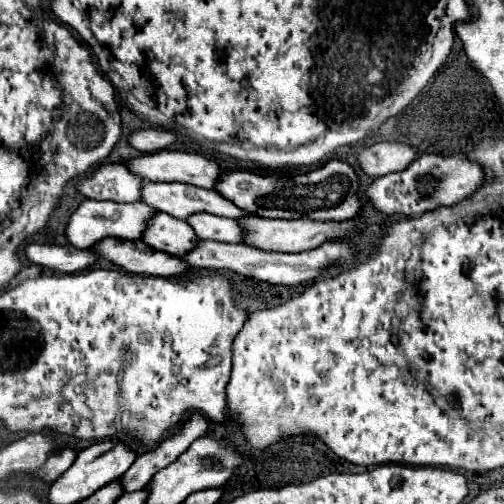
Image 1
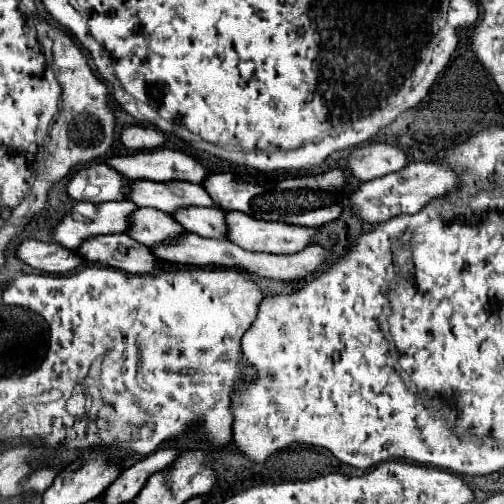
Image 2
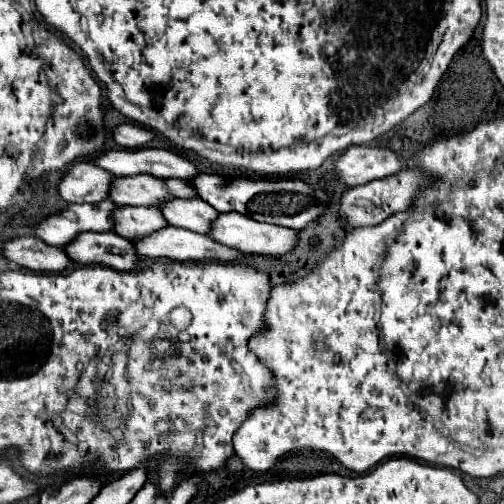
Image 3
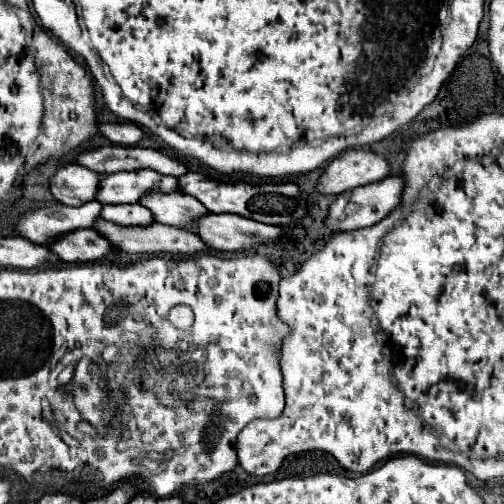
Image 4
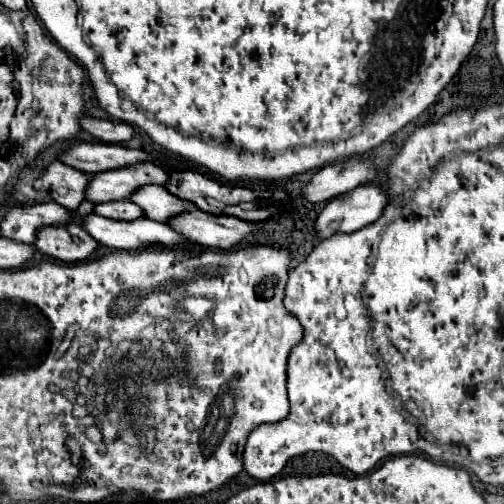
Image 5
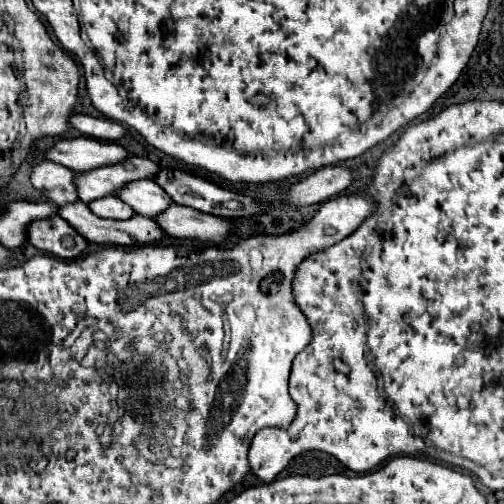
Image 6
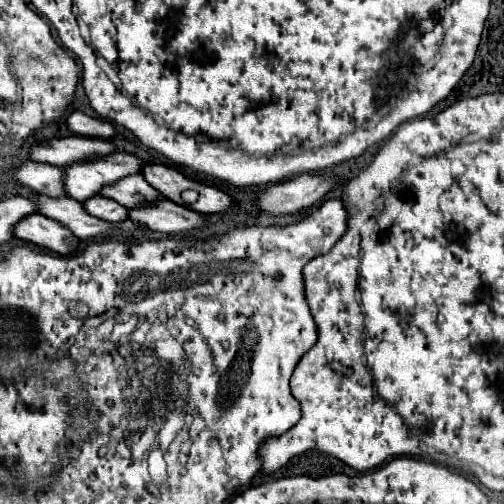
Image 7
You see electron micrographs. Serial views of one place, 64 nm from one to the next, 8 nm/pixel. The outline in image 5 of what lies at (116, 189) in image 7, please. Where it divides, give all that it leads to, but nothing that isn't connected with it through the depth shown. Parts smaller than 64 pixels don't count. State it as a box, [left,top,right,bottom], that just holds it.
[132,184,194,222]

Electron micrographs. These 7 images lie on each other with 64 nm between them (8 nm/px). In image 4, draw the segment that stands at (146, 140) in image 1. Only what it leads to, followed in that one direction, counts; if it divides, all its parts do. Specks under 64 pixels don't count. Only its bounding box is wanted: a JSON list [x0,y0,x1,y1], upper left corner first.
[100,122,144,146]

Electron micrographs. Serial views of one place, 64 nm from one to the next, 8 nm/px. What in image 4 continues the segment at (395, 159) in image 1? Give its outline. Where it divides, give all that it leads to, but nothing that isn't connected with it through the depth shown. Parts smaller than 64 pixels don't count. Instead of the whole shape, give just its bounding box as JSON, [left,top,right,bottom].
[318,148,390,194]

